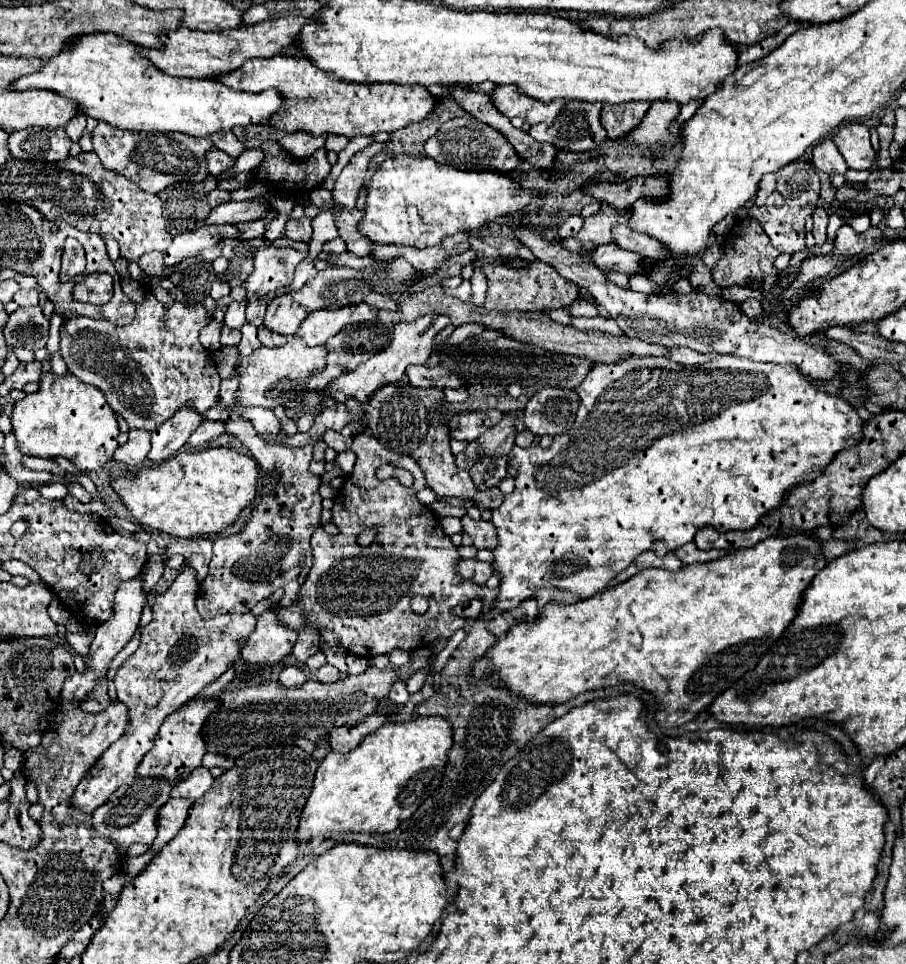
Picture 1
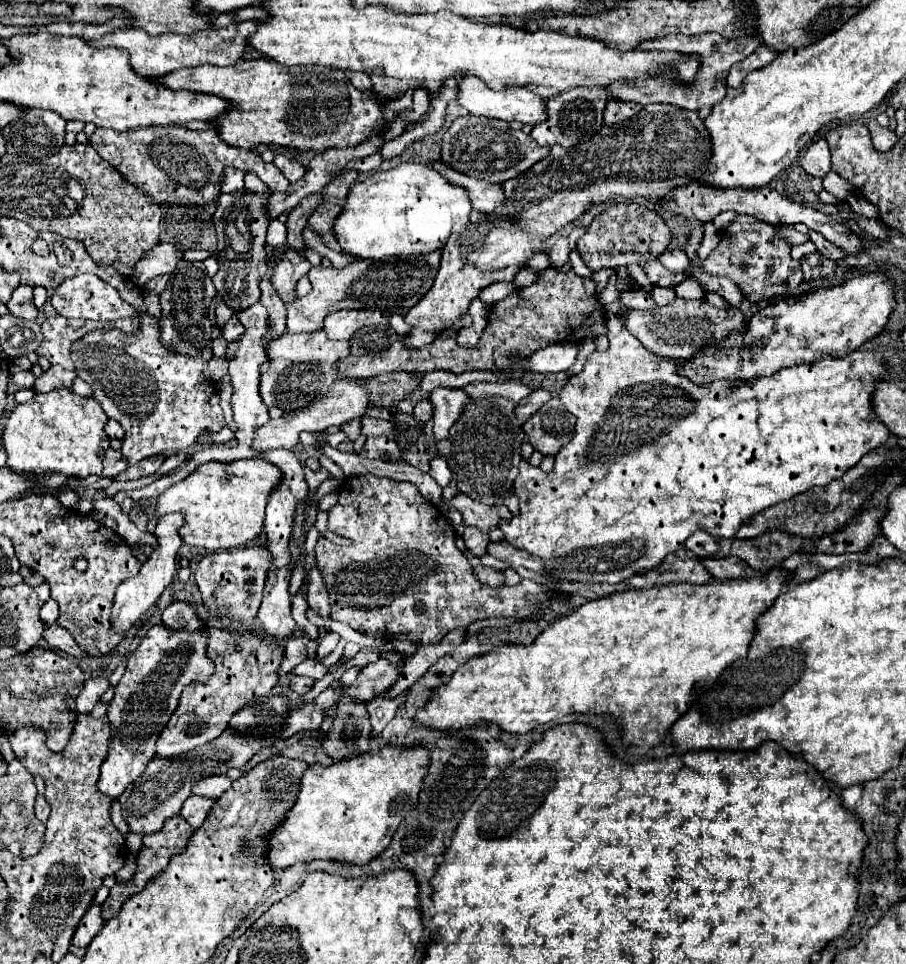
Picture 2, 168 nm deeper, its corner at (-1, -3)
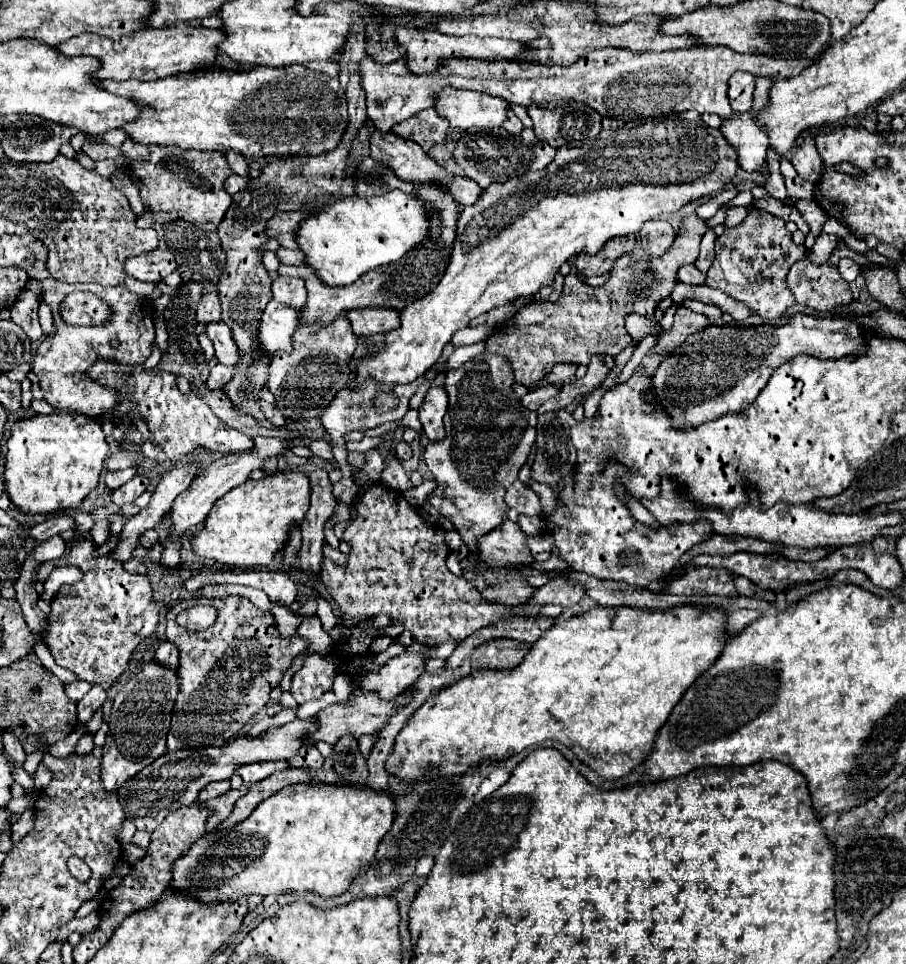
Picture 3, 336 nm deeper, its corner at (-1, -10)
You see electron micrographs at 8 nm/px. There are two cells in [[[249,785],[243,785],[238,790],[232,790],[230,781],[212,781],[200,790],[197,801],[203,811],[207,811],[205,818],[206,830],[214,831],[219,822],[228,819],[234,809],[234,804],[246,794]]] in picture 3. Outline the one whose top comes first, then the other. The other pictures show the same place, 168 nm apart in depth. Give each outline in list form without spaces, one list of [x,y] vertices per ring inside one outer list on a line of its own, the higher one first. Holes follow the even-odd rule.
[[[229,780],[212,781],[200,790],[197,801],[205,801],[216,798],[217,796],[222,796],[223,794],[226,794],[226,792],[229,792],[230,789]]]
[[[243,785],[238,790],[230,789],[229,792],[226,792],[222,796],[199,801],[199,807],[203,811],[208,812],[207,818],[205,818],[206,830],[208,832],[214,831],[219,822],[228,819],[228,816],[232,813],[232,809],[234,809],[234,804],[241,796],[246,794],[247,790],[249,790],[249,785]]]

